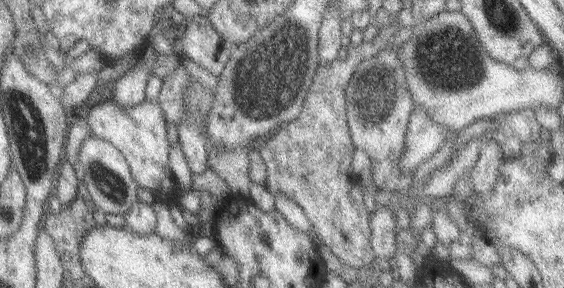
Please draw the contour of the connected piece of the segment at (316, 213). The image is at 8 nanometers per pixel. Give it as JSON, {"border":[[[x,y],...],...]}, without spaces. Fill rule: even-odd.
{"border":[[[392,21],[392,27],[377,29],[373,41],[362,41],[358,46],[349,45],[345,60],[336,58],[331,63],[318,65],[297,117],[293,121],[283,122],[275,133],[255,147],[266,167],[264,188],[272,195],[283,193],[294,201],[302,209],[317,239],[321,241],[319,245],[327,247],[342,267],[349,267],[355,271],[374,266],[374,254],[370,249],[370,214],[364,206],[362,186],[353,182],[350,175],[352,153],[355,149],[346,124],[344,89],[359,63],[377,55],[379,49],[385,47],[384,45],[396,34],[395,29],[398,30],[399,27]]]}

